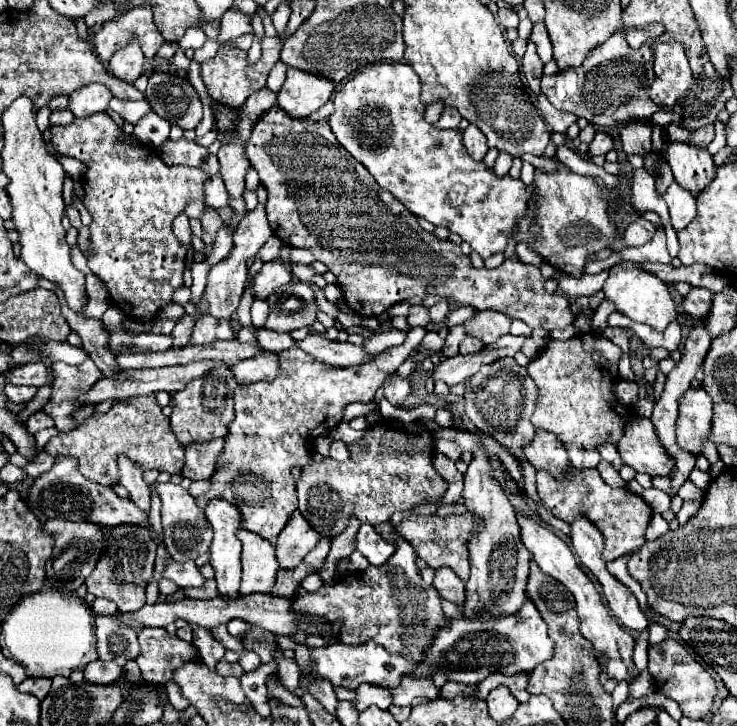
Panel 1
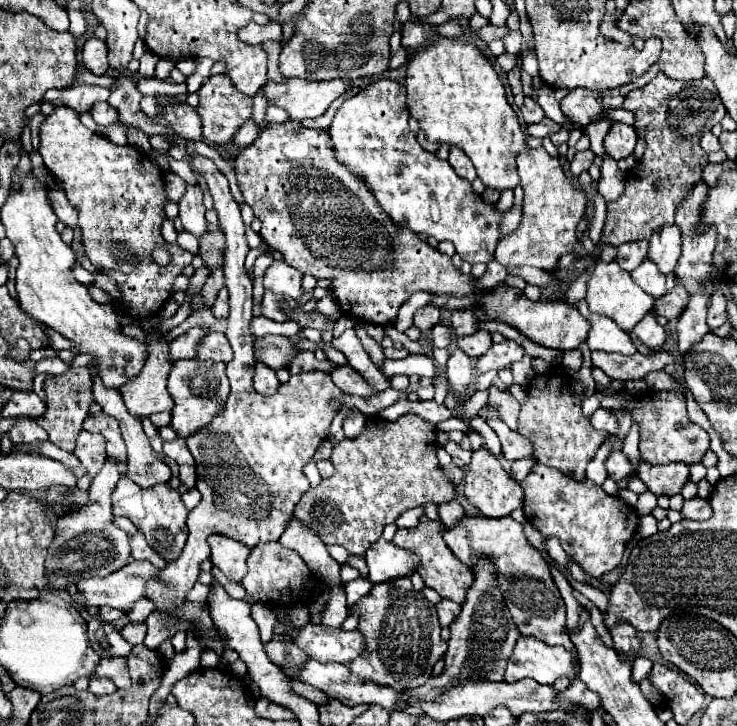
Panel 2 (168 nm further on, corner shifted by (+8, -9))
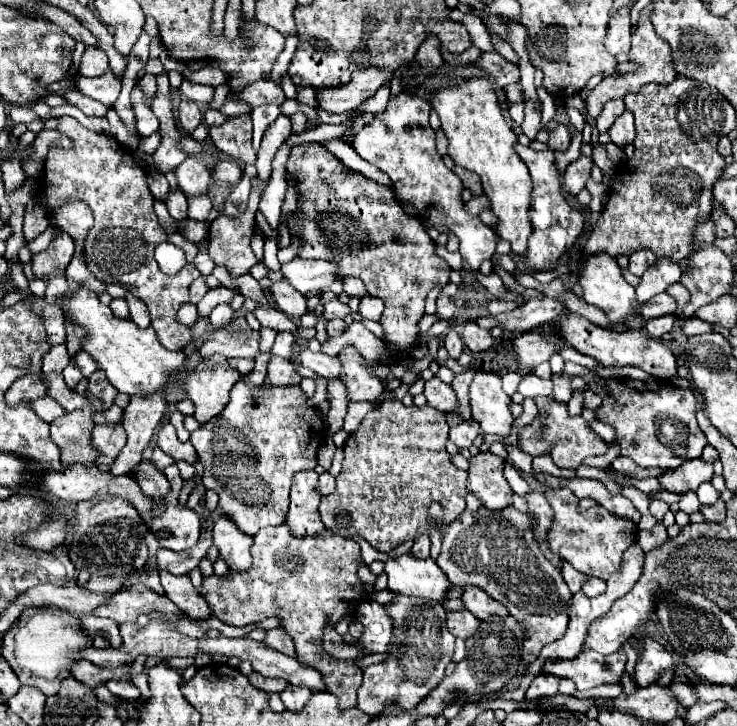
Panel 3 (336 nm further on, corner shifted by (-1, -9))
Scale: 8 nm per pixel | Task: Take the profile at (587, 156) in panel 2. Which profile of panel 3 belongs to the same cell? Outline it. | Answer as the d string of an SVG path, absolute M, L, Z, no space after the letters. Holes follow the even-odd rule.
M580 156L578 160L574 160L574 162L566 168L566 172L564 172L564 176L562 176L562 184L564 184L566 192L570 192L570 194L576 196L576 194L586 186L586 182L588 182L588 178L590 178L592 166L594 166L594 160L592 160L590 156Z

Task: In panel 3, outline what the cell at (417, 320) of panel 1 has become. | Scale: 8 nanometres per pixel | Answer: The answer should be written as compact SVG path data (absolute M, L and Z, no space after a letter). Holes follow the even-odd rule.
M440 294L436 314L440 316L440 320L452 320L452 316L454 316L454 298Z

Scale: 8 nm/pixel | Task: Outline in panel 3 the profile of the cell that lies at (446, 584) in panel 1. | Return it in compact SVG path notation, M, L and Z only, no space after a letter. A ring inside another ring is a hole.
M466 608L458 610L458 612L448 612L448 630L454 636L460 638L468 638L470 634L474 634L480 626L480 620L474 618L472 612L468 612Z

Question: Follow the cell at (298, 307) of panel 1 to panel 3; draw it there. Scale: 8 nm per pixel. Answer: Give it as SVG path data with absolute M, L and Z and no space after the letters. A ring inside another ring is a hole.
M284 280L272 284L270 296L280 312L284 312L288 318L298 320L300 314L306 310L306 296L298 294L298 290L292 290Z

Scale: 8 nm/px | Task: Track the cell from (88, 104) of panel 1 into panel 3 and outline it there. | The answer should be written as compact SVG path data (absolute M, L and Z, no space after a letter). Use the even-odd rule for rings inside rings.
M110 70L98 78L78 76L76 88L78 88L78 92L82 92L82 94L86 94L102 104L114 104L118 94L120 94L120 82Z

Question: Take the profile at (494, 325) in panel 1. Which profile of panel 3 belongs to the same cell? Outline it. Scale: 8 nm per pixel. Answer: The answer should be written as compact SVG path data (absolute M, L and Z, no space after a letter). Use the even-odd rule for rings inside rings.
M466 322L464 332L462 332L462 340L464 340L466 348L468 348L470 352L474 352L474 354L476 354L476 352L484 352L484 350L488 350L488 348L494 344L492 334L486 332L486 330L482 330L482 328L476 326L474 322Z

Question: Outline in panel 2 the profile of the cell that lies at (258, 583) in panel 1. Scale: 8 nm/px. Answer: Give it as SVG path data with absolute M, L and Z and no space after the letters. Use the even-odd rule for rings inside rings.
M213 534L207 538L211 548L211 562L231 580L241 582L247 570L247 556L249 548L241 546L241 542L233 542L231 538L221 538L219 534Z

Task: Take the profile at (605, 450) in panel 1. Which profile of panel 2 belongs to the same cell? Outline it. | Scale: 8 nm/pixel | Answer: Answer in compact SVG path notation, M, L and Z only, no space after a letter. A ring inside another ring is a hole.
M611 452L609 458L605 460L605 468L609 472L609 478L613 478L615 482L623 480L629 476L631 472L631 462L627 460L627 456L623 452Z

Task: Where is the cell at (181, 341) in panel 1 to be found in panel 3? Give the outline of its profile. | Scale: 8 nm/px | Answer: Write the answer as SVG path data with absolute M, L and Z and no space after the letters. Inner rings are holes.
M188 156L176 170L176 182L186 196L200 196L208 188L210 168L200 158Z

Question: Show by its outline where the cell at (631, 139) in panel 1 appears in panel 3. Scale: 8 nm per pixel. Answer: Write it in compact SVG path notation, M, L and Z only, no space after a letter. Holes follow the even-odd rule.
M626 110L622 116L618 116L618 118L616 118L616 122L614 122L614 124L612 124L612 128L608 130L608 134L610 134L612 142L614 142L616 146L620 146L620 148L624 148L624 146L632 144L632 142L634 142L634 138L636 138L636 130L634 130L634 116Z

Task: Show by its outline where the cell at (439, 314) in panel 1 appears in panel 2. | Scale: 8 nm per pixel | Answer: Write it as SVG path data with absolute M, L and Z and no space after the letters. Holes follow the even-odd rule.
M437 324L433 330L431 330L431 340L433 340L433 346L435 348L447 348L453 340L453 334L451 334L451 328L445 326L445 324Z

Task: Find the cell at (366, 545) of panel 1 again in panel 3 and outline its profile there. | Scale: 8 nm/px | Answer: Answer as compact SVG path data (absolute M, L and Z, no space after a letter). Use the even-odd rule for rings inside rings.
M410 552L394 556L386 562L388 588L406 596L420 596L430 600L442 600L450 590L446 574L432 558L420 560Z

